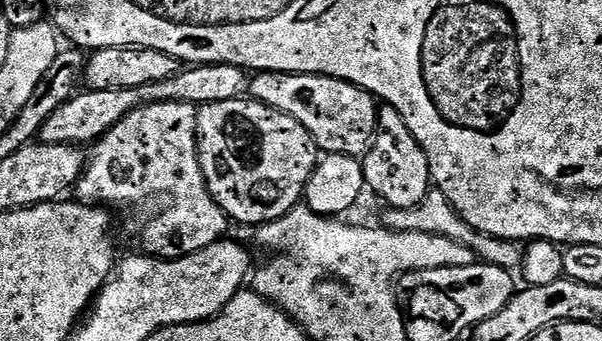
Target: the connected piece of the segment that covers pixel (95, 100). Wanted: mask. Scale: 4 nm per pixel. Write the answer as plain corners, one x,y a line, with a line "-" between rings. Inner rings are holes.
206,63
192,65
187,69
180,69
171,79
160,80
157,83
146,84
144,87
106,88
105,91
84,89
81,95
73,94
64,100
60,107
54,109
45,117
38,134
41,143
71,143
85,145
95,141
113,127
128,111
140,107
143,103
165,103
178,101
203,105
205,103
239,99
244,91
245,68
235,67
229,63

